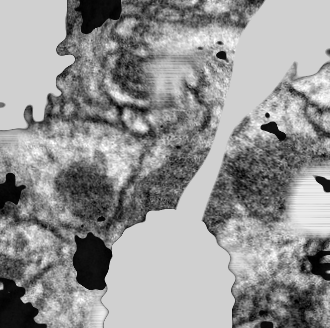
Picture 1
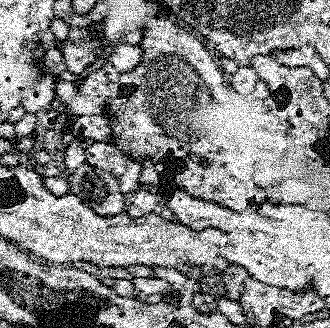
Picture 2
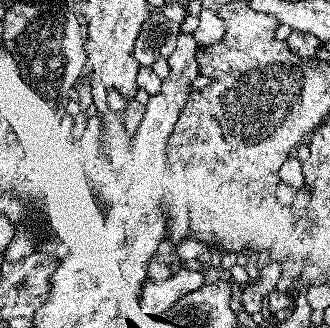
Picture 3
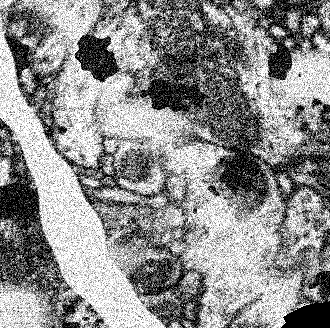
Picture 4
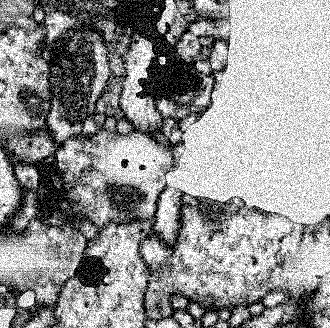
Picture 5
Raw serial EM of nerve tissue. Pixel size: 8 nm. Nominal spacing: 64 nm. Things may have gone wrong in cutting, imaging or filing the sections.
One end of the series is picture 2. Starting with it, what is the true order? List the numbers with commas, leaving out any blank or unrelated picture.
2, 3, 5, 1, 4

